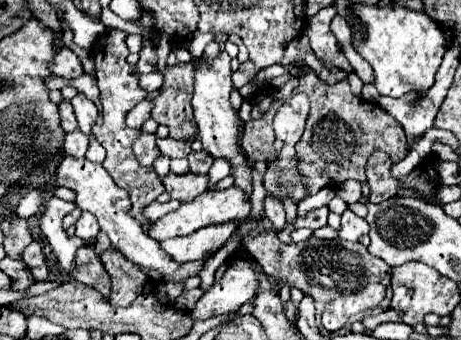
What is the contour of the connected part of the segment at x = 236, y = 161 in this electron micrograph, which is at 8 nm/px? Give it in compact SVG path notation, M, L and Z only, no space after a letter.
M223 53L211 61L203 61L203 59L193 59L193 67L195 67L195 83L193 83L193 113L195 113L195 121L199 127L199 139L205 147L205 151L211 157L223 157L229 159L231 165L237 169L235 171L235 185L243 187L243 191L251 193L253 185L251 185L251 169L245 165L245 157L243 153L239 153L237 147L237 121L239 115L233 111L231 103L229 103L229 93L231 93L231 71L229 71L229 55Z

